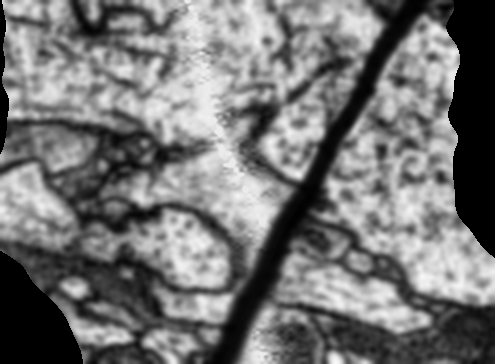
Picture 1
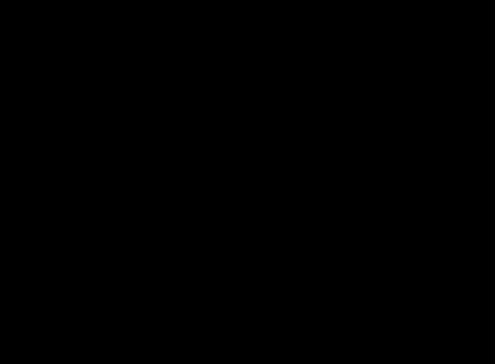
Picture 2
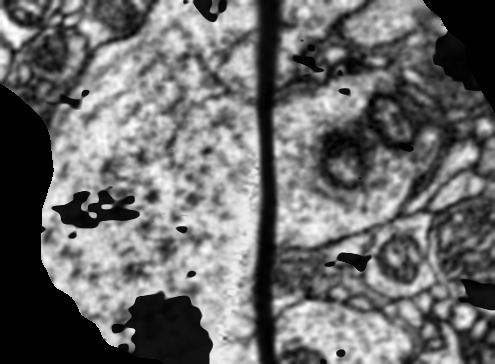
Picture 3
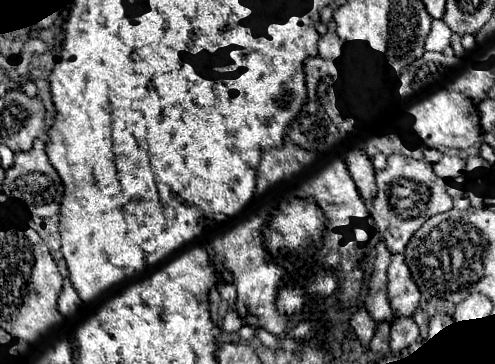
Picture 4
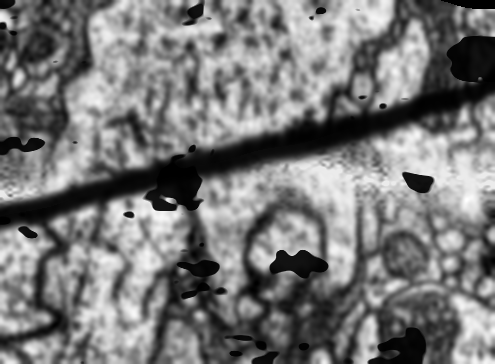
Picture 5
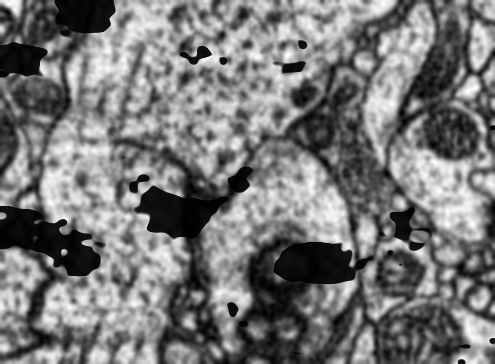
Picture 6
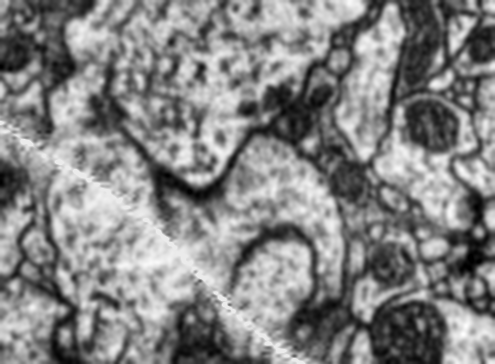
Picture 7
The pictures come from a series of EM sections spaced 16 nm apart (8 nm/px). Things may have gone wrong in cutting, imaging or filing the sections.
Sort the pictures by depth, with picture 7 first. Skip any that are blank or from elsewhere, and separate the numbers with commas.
7, 1, 5, 4, 6, 3

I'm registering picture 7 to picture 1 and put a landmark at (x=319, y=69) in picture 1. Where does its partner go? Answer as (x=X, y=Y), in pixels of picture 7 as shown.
(x=121, y=132)

